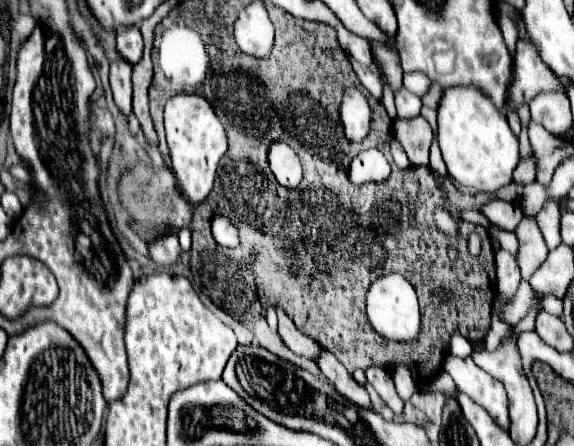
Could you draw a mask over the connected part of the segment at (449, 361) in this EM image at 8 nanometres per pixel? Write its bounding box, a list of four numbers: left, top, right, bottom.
[443,354,509,428]

